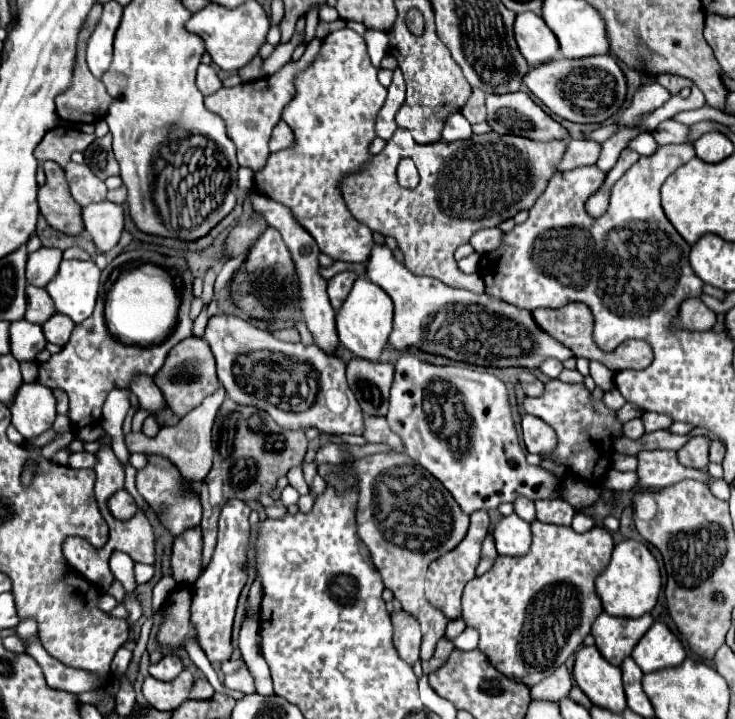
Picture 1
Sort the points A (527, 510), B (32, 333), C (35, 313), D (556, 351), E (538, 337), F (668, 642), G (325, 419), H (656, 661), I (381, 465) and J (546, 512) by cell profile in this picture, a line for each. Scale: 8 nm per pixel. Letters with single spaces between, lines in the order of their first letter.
A
B
C
D E
F H
G
I
J

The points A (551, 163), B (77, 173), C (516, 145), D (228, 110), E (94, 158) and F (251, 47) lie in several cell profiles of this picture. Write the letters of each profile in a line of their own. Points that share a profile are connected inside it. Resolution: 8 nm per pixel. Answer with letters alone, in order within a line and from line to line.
A C
B
D
E
F

